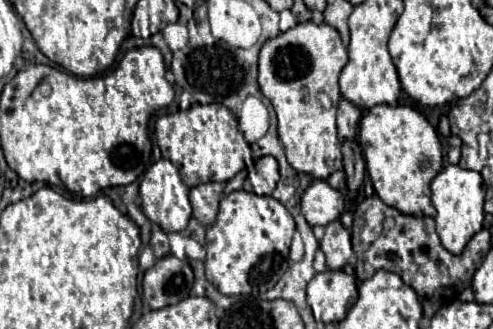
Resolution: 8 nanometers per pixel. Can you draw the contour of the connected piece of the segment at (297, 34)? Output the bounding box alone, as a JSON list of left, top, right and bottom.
[259,21,347,179]

